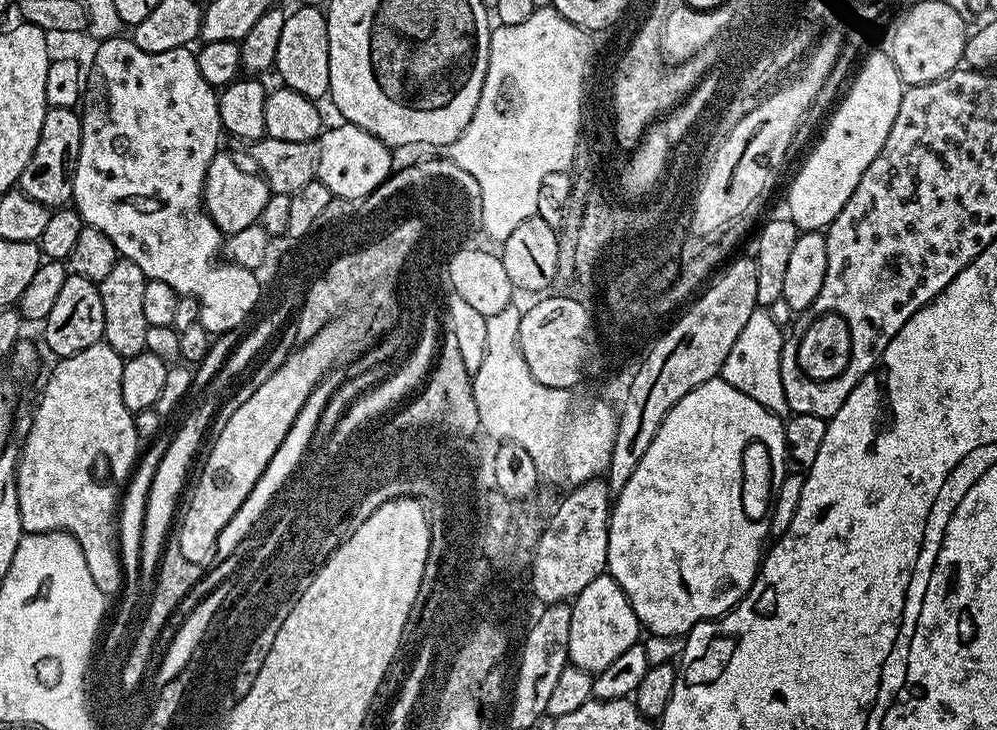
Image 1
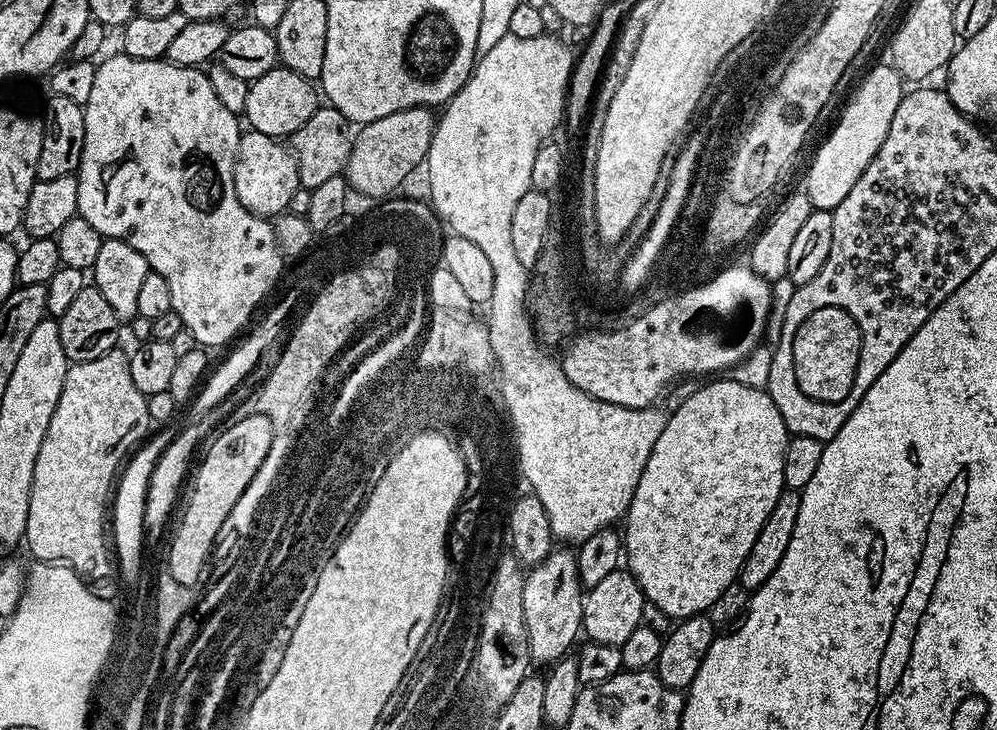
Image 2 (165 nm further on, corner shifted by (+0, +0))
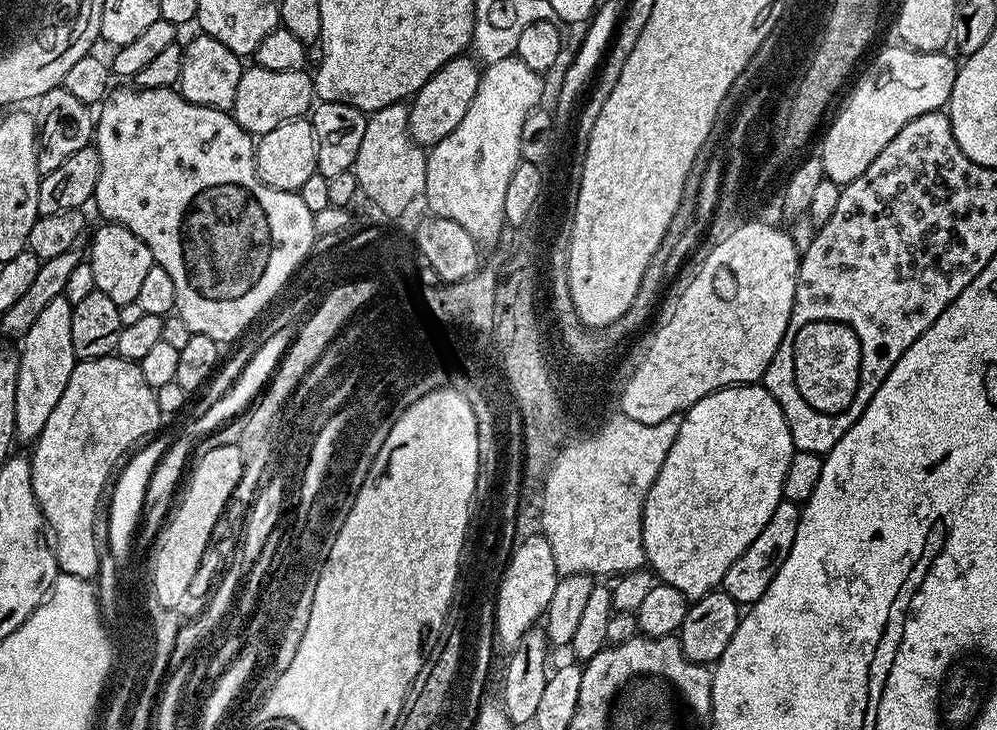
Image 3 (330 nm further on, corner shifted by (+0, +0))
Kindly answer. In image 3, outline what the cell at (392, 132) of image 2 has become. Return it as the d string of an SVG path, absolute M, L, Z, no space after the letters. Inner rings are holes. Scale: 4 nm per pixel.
M471 55L455 56L416 91L416 95L411 97L407 105L407 130L413 142L428 150L455 130L458 122L462 122L462 117L466 115L466 110L470 108L470 102L474 100L481 71L481 65Z

